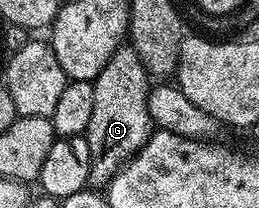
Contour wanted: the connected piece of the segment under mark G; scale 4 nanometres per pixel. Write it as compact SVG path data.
M122 46L111 54L111 62L92 81L94 105L90 121L83 133L91 150L91 174L89 184L101 190L136 156L155 131L149 113L151 75L139 54L131 46Z

